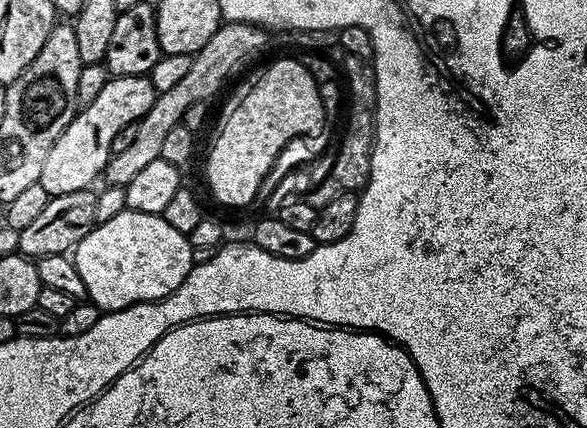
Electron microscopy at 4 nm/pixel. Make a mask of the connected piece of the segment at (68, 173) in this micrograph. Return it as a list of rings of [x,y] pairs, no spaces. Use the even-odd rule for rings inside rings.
[[[146,76],[110,78],[103,89],[99,89],[99,97],[95,97],[91,105],[78,110],[67,129],[63,129],[59,141],[51,145],[47,161],[43,161],[40,181],[50,197],[92,188],[93,182],[102,178],[105,166],[109,163],[111,141],[115,141],[115,133],[142,119],[158,94]]]

